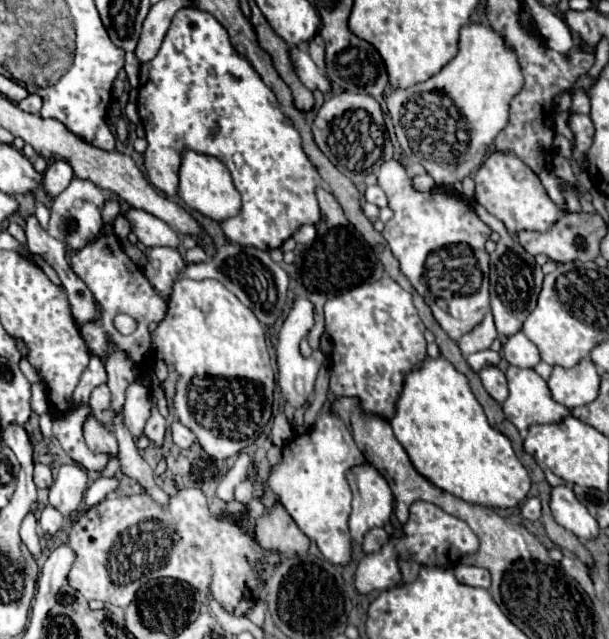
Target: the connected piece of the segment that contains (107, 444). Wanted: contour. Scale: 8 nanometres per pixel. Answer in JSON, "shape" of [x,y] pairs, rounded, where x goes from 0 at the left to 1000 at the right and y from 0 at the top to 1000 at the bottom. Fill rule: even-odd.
{"shape":[[[154,653],[141,656],[138,684],[141,684],[141,696],[148,700],[151,709],[174,709],[184,715],[194,712],[194,690],[190,690],[187,678],[177,674],[174,668],[167,668],[161,656],[154,656]]]}

